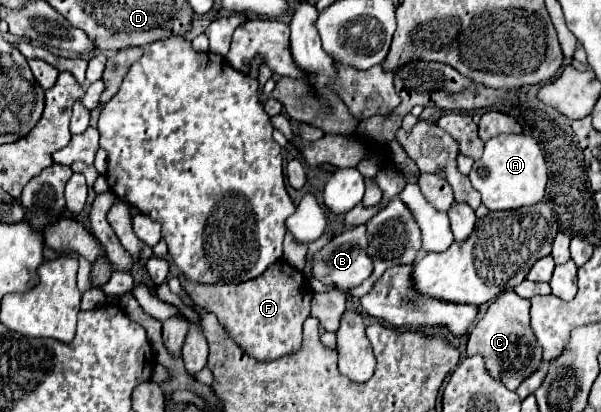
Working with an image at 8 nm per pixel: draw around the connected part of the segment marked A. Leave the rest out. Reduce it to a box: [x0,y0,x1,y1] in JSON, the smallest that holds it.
[470,134,548,210]

